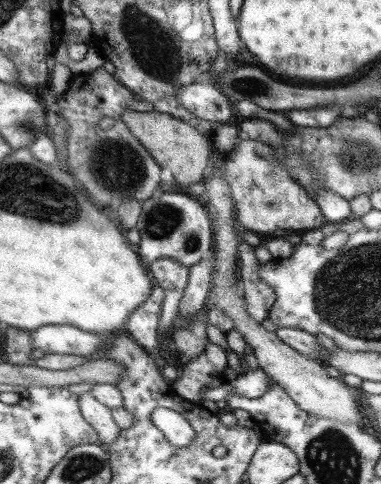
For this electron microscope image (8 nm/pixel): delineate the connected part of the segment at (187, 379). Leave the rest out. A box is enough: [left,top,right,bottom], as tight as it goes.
[172,340,226,404]

